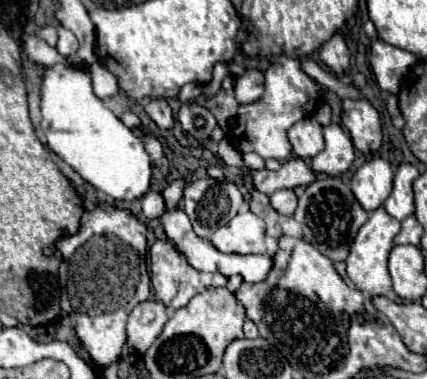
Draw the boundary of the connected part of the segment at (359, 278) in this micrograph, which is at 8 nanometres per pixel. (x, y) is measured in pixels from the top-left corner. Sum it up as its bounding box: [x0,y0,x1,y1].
[347,207,401,299]

